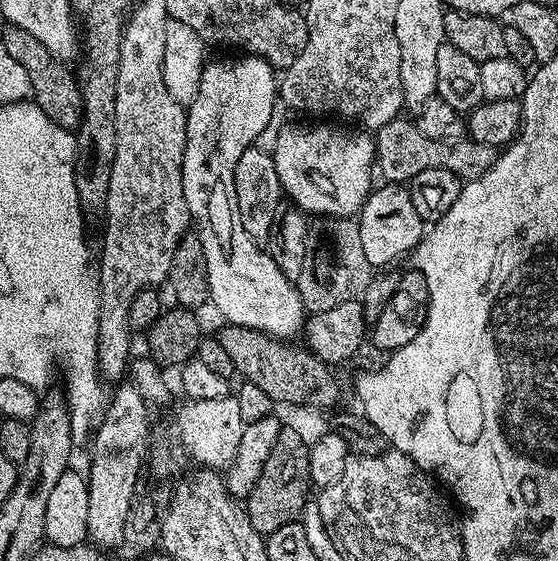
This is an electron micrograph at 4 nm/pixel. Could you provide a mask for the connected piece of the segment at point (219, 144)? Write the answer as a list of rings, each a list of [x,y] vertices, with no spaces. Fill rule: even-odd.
[[[252,55],[233,56],[237,57],[229,57],[226,61],[210,60],[206,64],[205,70],[201,72],[197,94],[193,96],[192,101],[188,102],[185,114],[187,119],[187,143],[183,151],[183,167],[181,168],[183,199],[187,199],[192,228],[197,232],[199,239],[203,243],[203,255],[207,255],[207,279],[209,280],[209,300],[212,308],[217,308],[226,317],[224,320],[228,324],[238,325],[239,327],[251,327],[255,331],[267,334],[269,337],[293,339],[296,333],[298,336],[302,332],[307,320],[307,314],[301,302],[297,286],[294,282],[287,279],[287,275],[283,275],[283,271],[279,271],[279,267],[275,267],[275,259],[271,259],[268,251],[262,248],[262,246],[256,245],[251,239],[251,235],[247,235],[247,231],[243,231],[243,223],[239,219],[239,203],[235,203],[235,163],[239,163],[239,155],[243,155],[245,149],[254,148],[256,141],[253,140],[274,120],[273,110],[278,108],[279,105],[279,77],[273,68],[261,57],[254,57]]]

